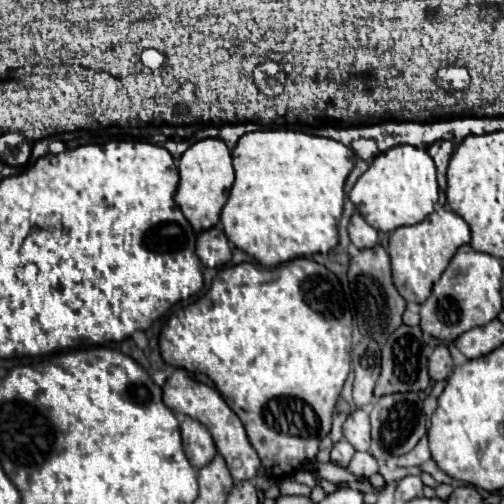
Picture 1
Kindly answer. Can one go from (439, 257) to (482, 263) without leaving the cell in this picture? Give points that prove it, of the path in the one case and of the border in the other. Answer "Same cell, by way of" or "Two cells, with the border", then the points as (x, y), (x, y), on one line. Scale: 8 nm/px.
Two cells, with the border (418, 305), (431, 298), (435, 280), (443, 275), (457, 250), (465, 244), (470, 244)

